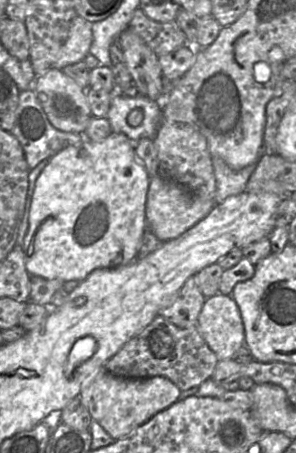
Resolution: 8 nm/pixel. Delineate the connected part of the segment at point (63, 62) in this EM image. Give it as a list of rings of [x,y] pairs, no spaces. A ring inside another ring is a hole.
[[[76,16],[66,42],[61,47],[53,67],[62,70],[67,65],[84,61],[92,44],[92,23]]]

